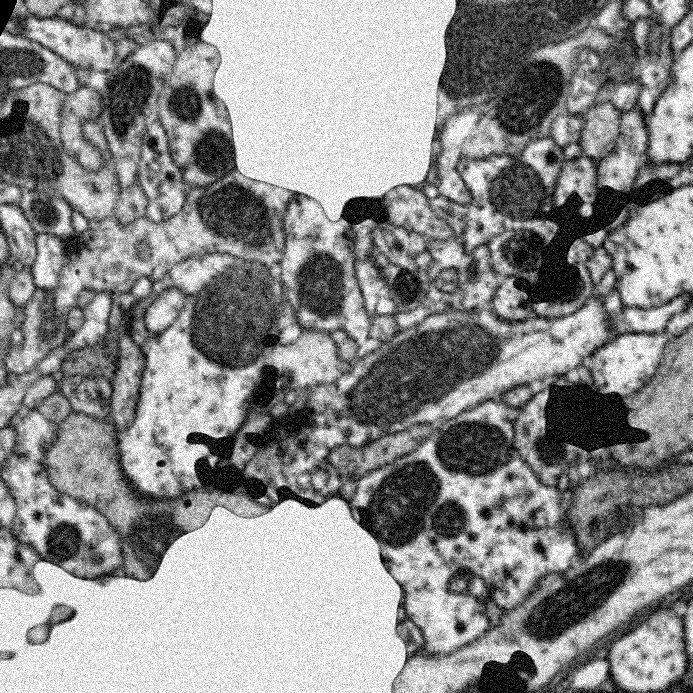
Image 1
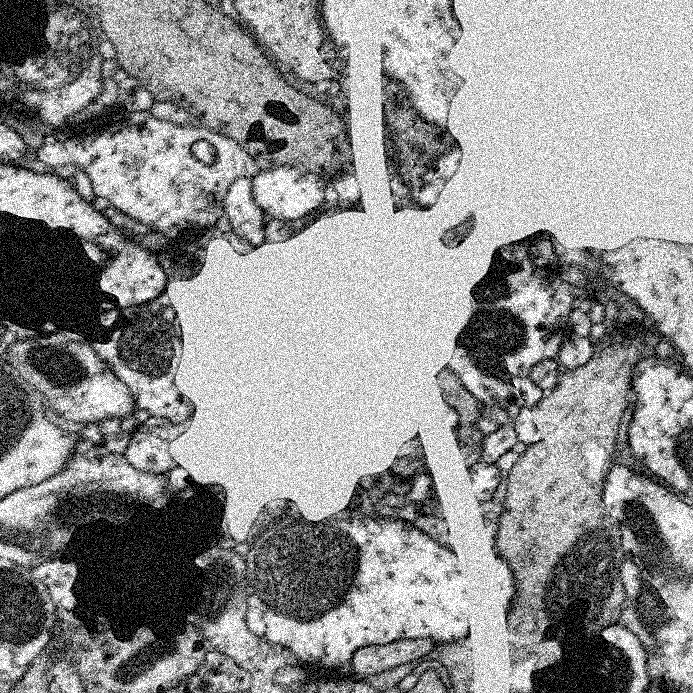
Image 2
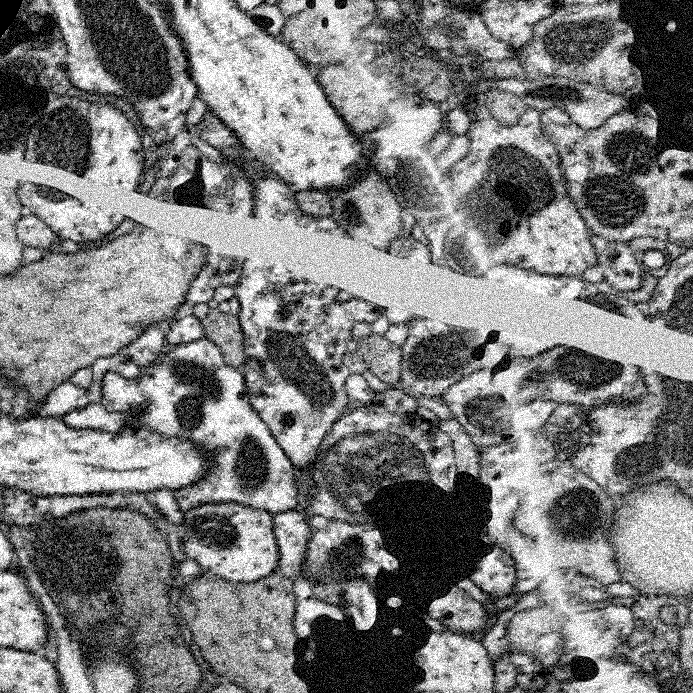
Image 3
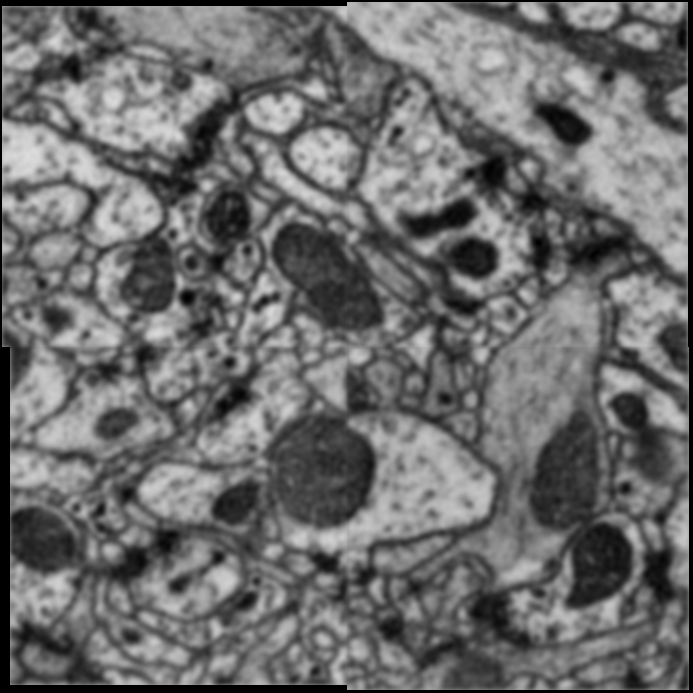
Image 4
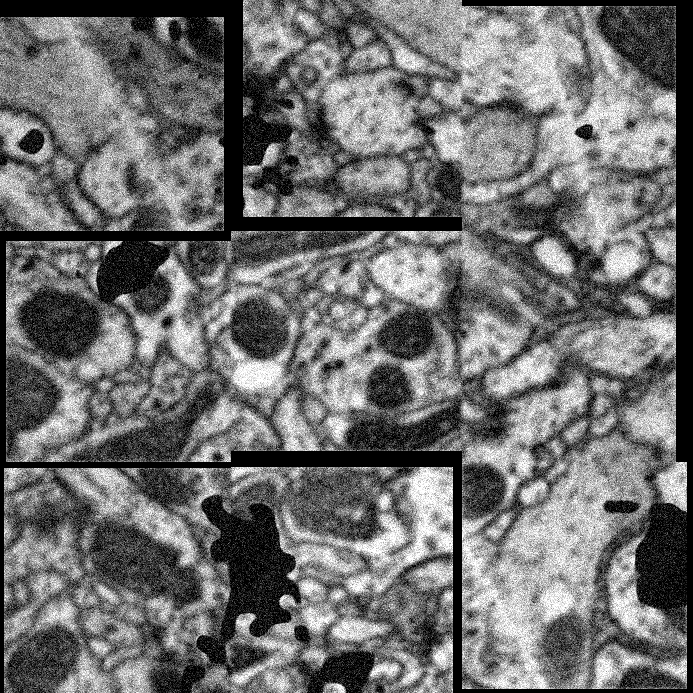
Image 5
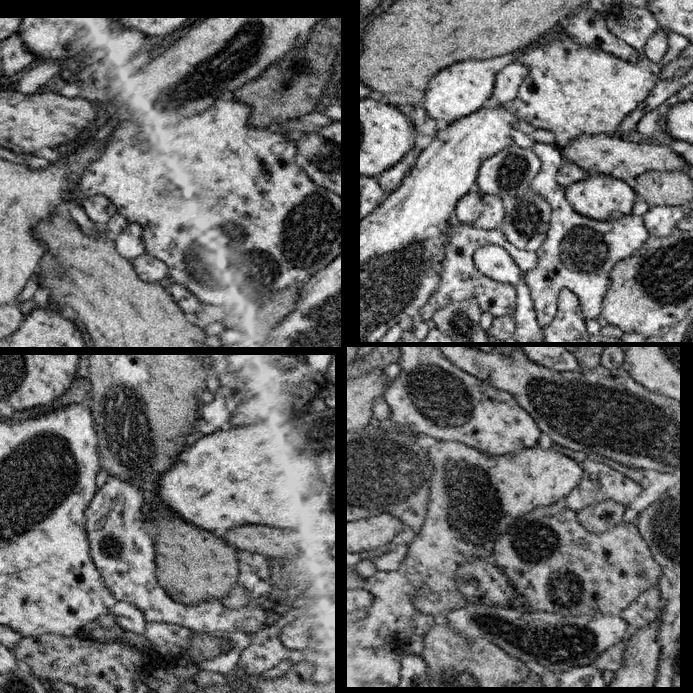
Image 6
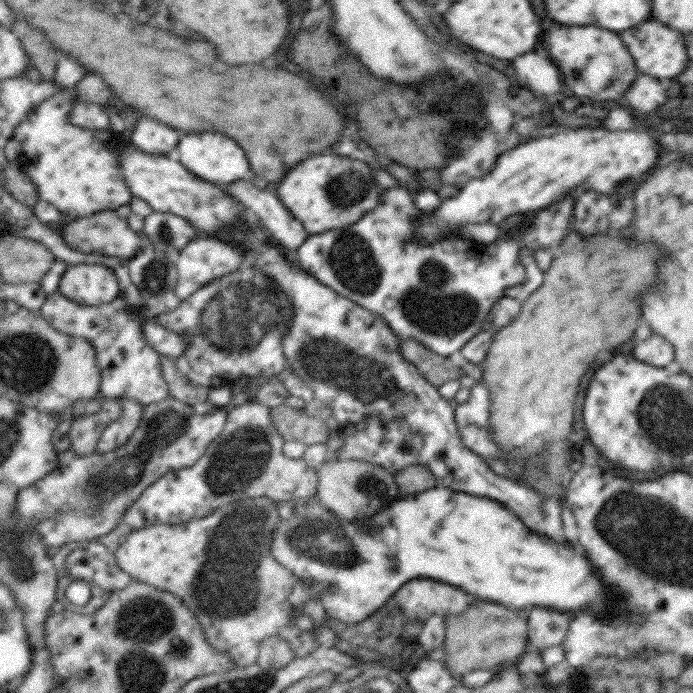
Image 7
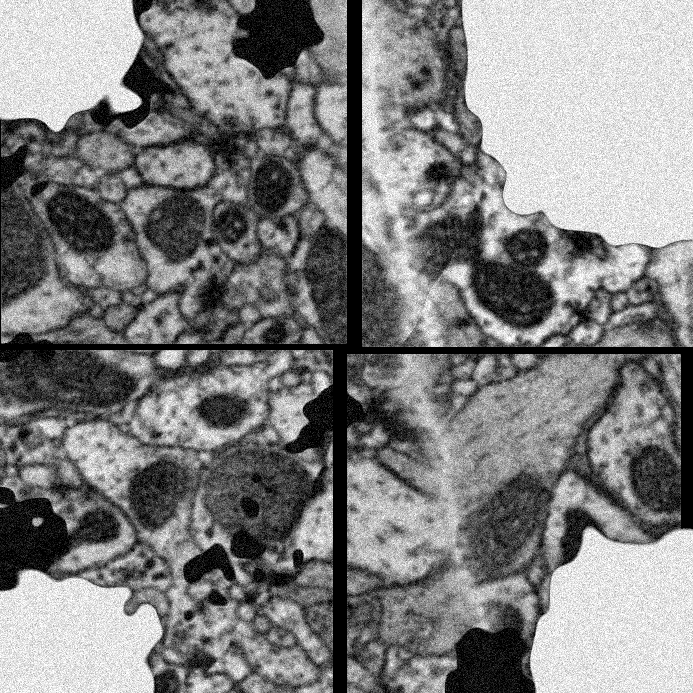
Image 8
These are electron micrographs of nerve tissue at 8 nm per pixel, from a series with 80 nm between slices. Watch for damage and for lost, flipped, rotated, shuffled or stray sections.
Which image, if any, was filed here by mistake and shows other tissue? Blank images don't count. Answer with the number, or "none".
none

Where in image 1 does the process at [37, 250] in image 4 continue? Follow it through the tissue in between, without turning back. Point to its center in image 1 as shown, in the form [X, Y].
[599, 129]

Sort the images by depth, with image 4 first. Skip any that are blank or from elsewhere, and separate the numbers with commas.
4, 2, 8, 1, 6, 5, 7, 3

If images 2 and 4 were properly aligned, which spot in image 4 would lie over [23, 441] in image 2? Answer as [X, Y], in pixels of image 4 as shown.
[34, 378]

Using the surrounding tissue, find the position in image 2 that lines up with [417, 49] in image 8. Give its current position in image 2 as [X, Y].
[332, 128]

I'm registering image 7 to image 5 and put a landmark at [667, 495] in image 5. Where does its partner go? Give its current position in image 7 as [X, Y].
[643, 308]

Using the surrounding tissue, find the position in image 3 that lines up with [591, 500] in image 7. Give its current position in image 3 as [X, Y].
[166, 112]

